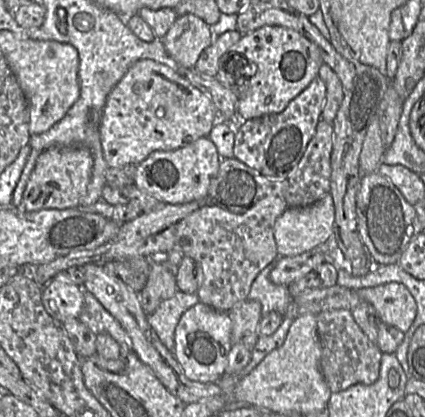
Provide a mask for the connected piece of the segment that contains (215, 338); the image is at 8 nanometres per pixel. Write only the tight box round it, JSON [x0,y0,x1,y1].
[173,302,232,383]

